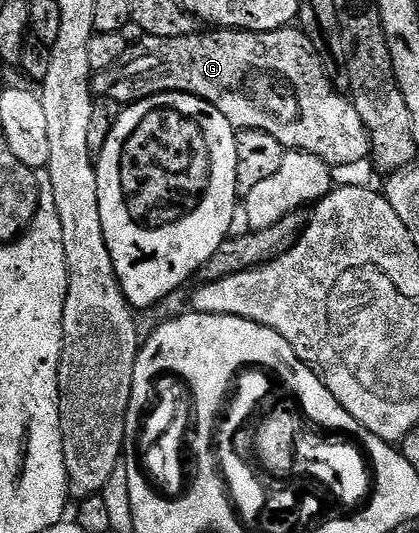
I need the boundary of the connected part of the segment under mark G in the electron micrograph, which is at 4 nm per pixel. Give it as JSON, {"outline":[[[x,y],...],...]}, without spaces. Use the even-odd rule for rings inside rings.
{"outline":[[[230,28],[212,31],[212,34],[187,34],[184,38],[143,37],[108,70],[100,70],[94,75],[94,93],[121,104],[139,102],[142,98],[165,92],[192,94],[217,107],[236,131],[269,132],[287,150],[304,150],[325,160],[330,167],[370,159],[371,141],[365,124],[361,124],[361,116],[357,116],[354,102],[329,80],[318,52],[302,29],[266,30],[260,34],[255,30]]]}

